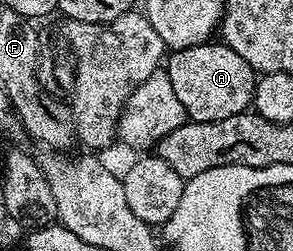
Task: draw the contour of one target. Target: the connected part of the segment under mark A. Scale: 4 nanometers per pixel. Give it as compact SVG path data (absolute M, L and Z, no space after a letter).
M214 40L174 50L166 58L165 72L169 83L173 83L173 92L181 107L185 107L192 121L213 123L217 119L229 119L229 115L248 112L255 100L255 69L249 67L249 63L245 63L237 51Z

